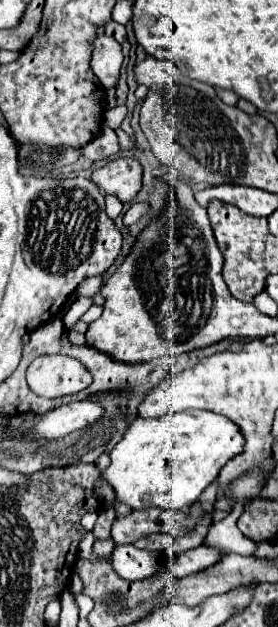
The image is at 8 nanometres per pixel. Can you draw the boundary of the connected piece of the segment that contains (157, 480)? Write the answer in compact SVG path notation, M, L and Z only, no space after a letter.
M180 411L160 419L136 417L124 437L110 451L110 465L102 479L114 489L118 501L140 511L148 507L190 507L218 477L220 467L244 447L240 429L212 411Z

